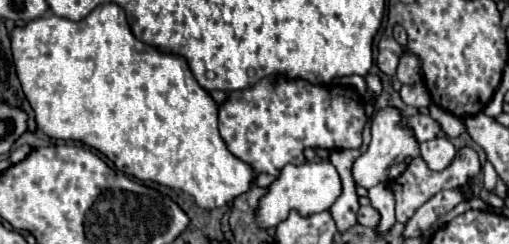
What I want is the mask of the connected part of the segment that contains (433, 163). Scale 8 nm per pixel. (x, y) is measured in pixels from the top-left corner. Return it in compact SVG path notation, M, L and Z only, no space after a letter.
M438 136L430 142L420 144L420 156L430 170L444 170L456 154L456 148L446 136Z

